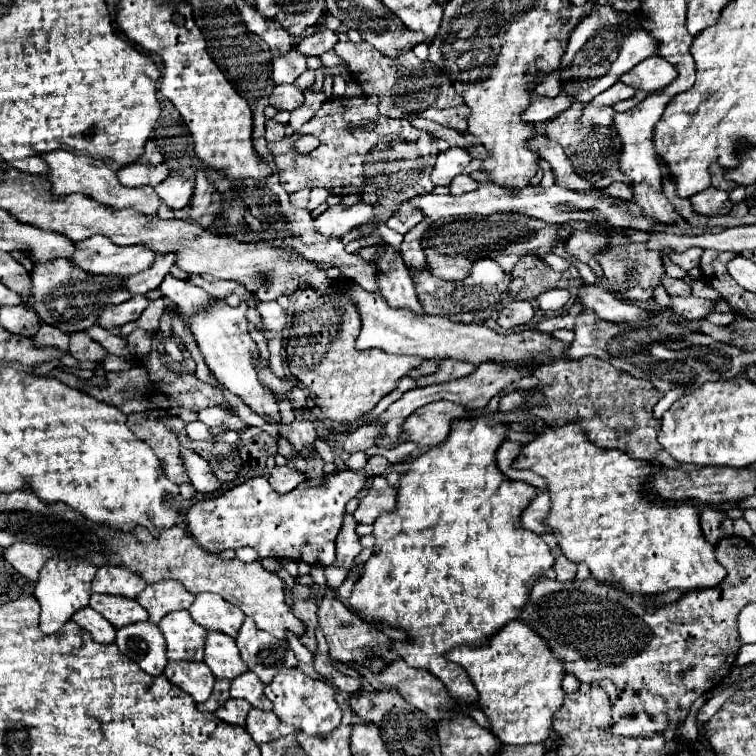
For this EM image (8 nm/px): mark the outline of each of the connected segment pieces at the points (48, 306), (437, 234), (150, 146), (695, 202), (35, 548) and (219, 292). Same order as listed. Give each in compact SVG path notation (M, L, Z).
M52 259L46 263L34 265L30 277L32 277L32 287L30 287L28 305L36 311L42 323L54 325L64 333L76 333L92 327L98 321L100 311L130 299L130 293L120 287L122 279L104 277L104 275L102 277L86 275L68 259Z
M490 215L490 217L452 217L434 221L422 235L422 249L426 253L428 271L444 281L464 281L470 275L470 267L478 259L494 259L502 265L504 273L510 273L516 261L524 255L546 255L556 243L558 225L550 225L526 215Z
M149 139L144 147L144 153L138 160L140 163L156 165L156 163L162 163L162 153L158 151L154 139Z
M708 187L708 191L702 191L702 193L694 195L690 199L690 203L692 203L692 209L696 213L708 215L708 217L726 215L732 209L732 203L728 199L728 193L726 191L720 191L720 189L714 189L714 187Z
M14 543L12 547L4 549L4 559L24 577L30 581L38 581L38 573L42 565L54 557L54 549L46 545L32 545L32 543Z
M194 277L194 283L200 285L202 289L206 289L206 293L210 297L218 297L220 301L226 301L228 305L238 307L242 301L248 301L250 293L236 281L212 281L212 283L204 283L204 279Z

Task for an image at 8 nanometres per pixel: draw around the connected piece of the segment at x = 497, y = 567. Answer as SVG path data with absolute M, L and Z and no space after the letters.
M454 419L452 421L452 431L448 435L448 439L436 447L430 447L424 455L420 455L418 459L412 461L410 469L400 477L400 487L398 487L398 497L396 497L396 507L392 511L386 511L382 513L376 521L374 521L374 539L376 539L376 545L374 545L374 553L372 557L366 561L364 565L364 571L362 571L362 577L356 581L354 589L352 589L352 595L348 599L352 611L364 619L378 619L378 621L384 621L386 625L390 627L398 627L402 631L406 631L410 635L410 639L414 641L414 645L410 643L396 643L394 649L398 651L398 655L410 665L410 661L414 661L414 667L420 667L420 669L426 669L430 671L432 675L436 675L448 689L448 693L458 701L458 703L478 703L478 691L474 689L470 677L464 673L464 669L452 661L446 659L446 651L450 651L452 647L458 647L458 645L480 645L484 643L486 639L490 639L498 629L502 629L502 625L506 625L508 621L512 619L518 619L520 613L522 613L522 607L530 595L530 589L532 589L532 583L536 579L540 579L540 575L550 569L554 565L554 553L550 551L550 547L540 539L538 533L532 533L532 531L526 531L522 529L520 525L520 515L522 511L526 509L526 505L530 505L530 501L534 499L534 493L536 489L528 483L522 483L522 481L512 481L508 479L506 475L500 473L500 469L496 467L496 451L498 447L502 445L502 441L506 439L508 435L508 425L502 423L502 421L494 421L494 419Z

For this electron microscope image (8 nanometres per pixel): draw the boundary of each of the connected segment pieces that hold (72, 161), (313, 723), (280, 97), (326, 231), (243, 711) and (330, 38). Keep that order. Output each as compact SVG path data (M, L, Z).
M52 151L42 155L42 159L50 165L50 173L46 175L52 183L52 193L54 195L68 195L68 193L86 193L88 197L94 197L98 203L108 205L112 209L126 209L132 207L136 211L140 211L142 215L148 217L156 217L158 209L160 209L160 197L156 195L156 191L152 187L124 187L116 173L112 169L108 169L102 161L94 159L94 157L86 157L86 155L76 155L72 151Z
M286 669L274 677L270 685L266 685L264 695L274 703L274 713L286 725L294 725L296 731L306 735L328 735L342 721L342 709L334 699L334 689L318 679L304 675L300 669Z
M280 85L274 87L270 95L270 105L274 105L278 111L292 111L294 107L302 105L302 91L294 89L294 85Z
M356 203L352 207L344 207L344 205L336 205L336 207L328 207L314 223L314 229L322 235L346 235L350 229L362 225L364 221L368 221L368 217L372 215L372 205L366 203Z
M228 699L218 711L216 711L216 717L220 717L222 721L230 723L230 725L240 725L244 727L246 725L246 715L250 711L250 703L248 701L242 701L242 699Z
M320 29L318 33L314 33L314 35L310 35L310 37L304 37L304 39L296 45L296 49L298 49L302 55L306 55L306 57L312 57L312 55L320 57L322 53L330 51L336 43L338 43L338 35L336 35L334 31L330 31L330 29Z

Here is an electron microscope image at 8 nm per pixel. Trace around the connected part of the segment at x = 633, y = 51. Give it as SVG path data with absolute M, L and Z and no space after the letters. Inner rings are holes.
M594 5L590 15L584 17L572 31L568 49L560 61L560 69L554 73L562 83L562 91L580 101L582 105L590 103L598 93L606 91L610 85L628 73L634 65L646 57L656 55L658 43L648 31L644 31L632 13L614 11L610 5Z

